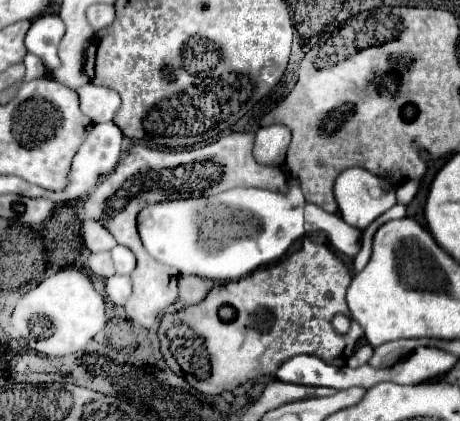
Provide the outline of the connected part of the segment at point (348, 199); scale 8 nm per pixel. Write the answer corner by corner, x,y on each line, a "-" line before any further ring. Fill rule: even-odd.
350,167
340,173
340,177
334,183
334,195
340,205
340,215
342,219
356,227
356,229
366,229
376,217
380,217
384,211
388,211
392,205
396,205
396,185
390,177
380,177
370,173
368,169
362,167

